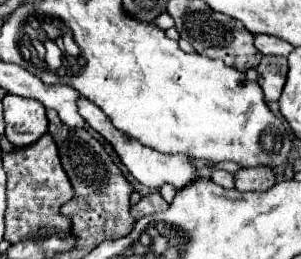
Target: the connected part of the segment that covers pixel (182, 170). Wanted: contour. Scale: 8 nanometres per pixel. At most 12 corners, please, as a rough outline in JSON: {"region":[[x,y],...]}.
{"region":[[100,107],[78,111],[142,185],[182,189],[198,177],[188,155],[166,155],[126,137]]}

